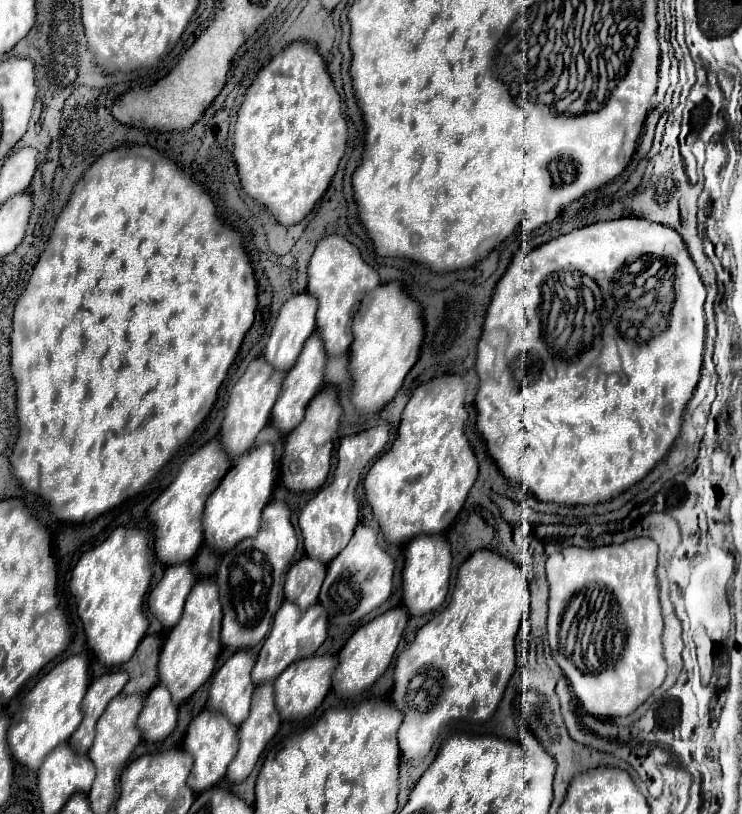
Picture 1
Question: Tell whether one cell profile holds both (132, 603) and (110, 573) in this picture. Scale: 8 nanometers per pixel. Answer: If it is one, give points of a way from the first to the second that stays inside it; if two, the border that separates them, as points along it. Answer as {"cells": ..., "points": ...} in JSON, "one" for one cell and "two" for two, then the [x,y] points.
{"cells":"one","points":[[117,590]]}

